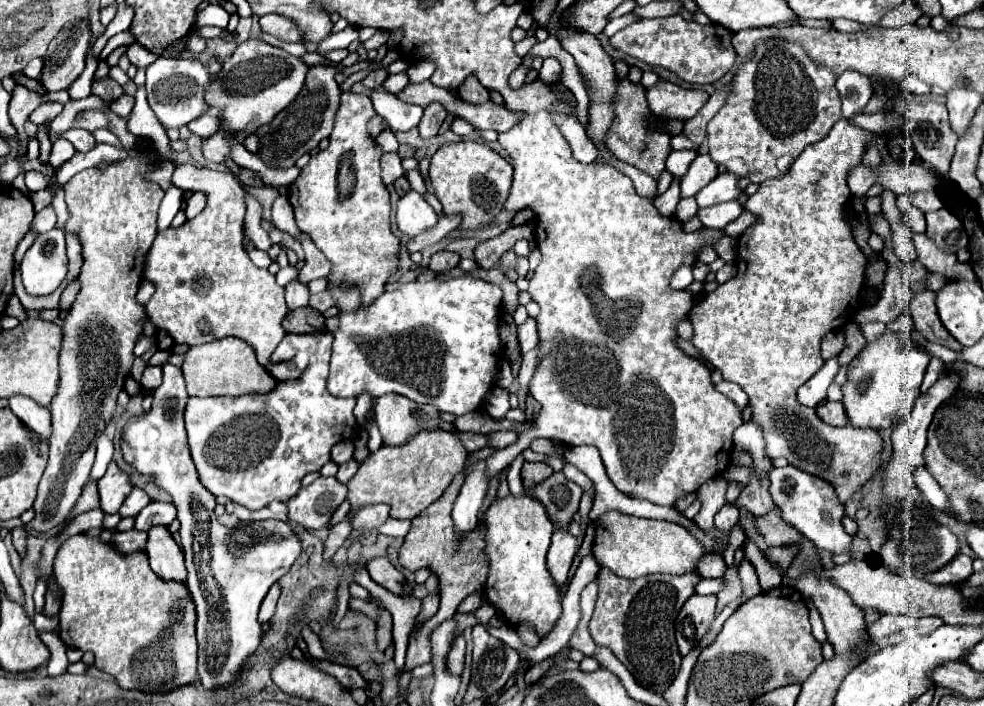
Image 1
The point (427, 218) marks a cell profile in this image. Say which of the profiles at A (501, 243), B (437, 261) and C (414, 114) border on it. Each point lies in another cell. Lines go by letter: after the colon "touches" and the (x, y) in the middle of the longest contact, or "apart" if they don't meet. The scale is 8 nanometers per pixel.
A: apart
B: apart
C: apart

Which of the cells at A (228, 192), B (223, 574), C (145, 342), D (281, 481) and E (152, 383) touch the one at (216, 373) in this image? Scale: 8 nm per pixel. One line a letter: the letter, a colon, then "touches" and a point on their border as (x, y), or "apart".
A: touches (244, 342)
B: touches (185, 382)
C: apart
D: touches (235, 396)
E: apart

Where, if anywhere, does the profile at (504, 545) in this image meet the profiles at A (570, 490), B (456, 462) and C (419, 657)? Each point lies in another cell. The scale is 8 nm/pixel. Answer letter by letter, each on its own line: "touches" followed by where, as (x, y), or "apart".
A: touches (544, 508)
B: apart
C: touches (486, 557)

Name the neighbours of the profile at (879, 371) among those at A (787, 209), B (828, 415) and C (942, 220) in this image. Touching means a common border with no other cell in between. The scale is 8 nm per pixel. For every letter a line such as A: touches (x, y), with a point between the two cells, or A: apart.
A: touches (862, 427)
B: touches (846, 412)
C: apart

